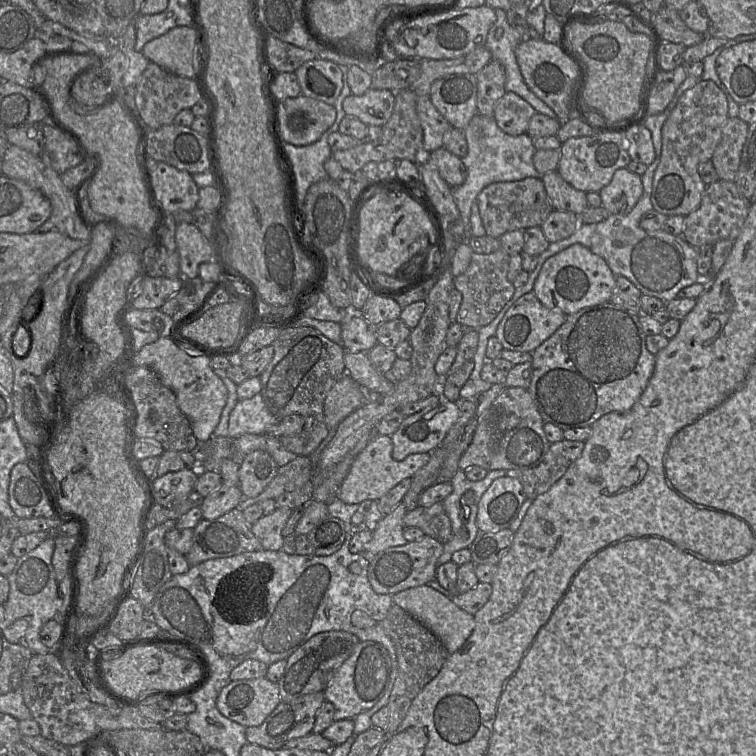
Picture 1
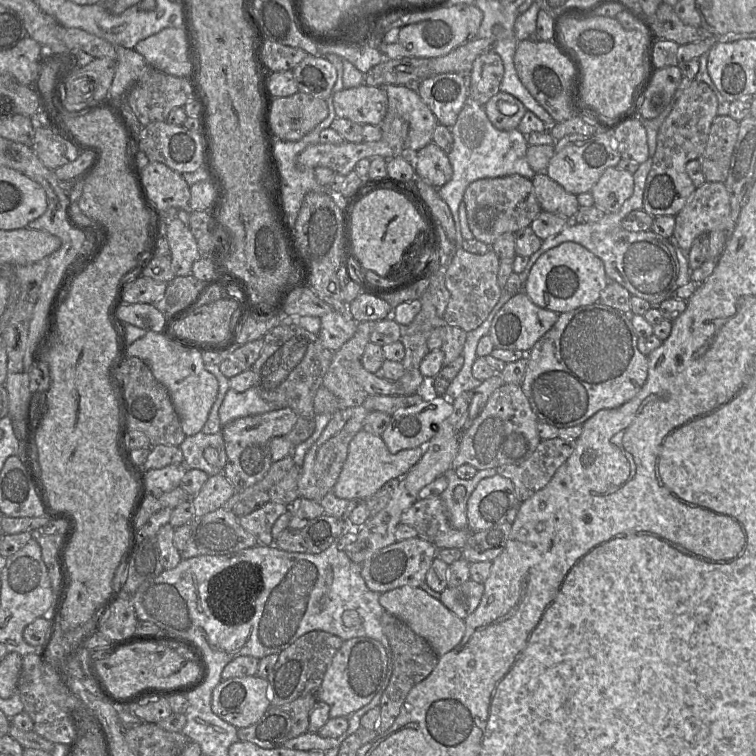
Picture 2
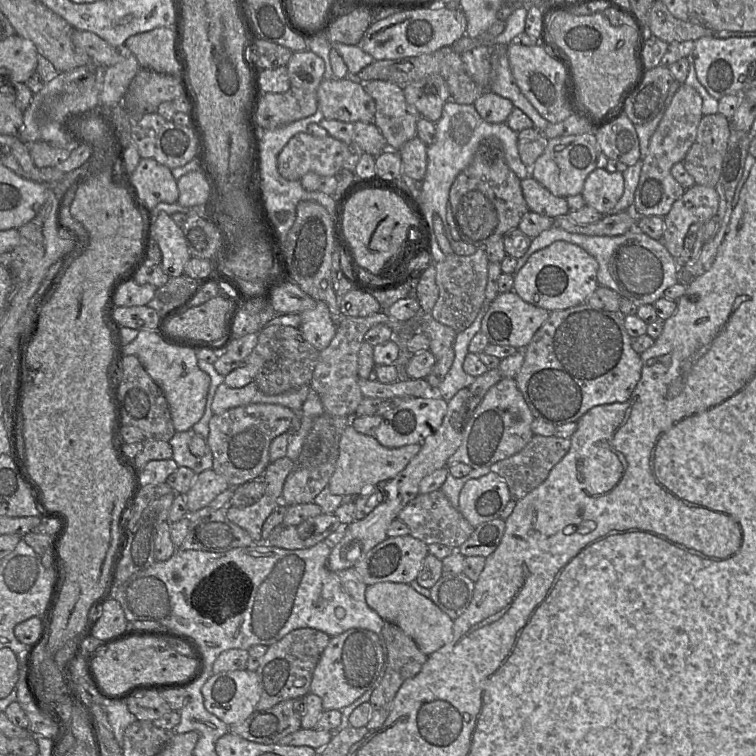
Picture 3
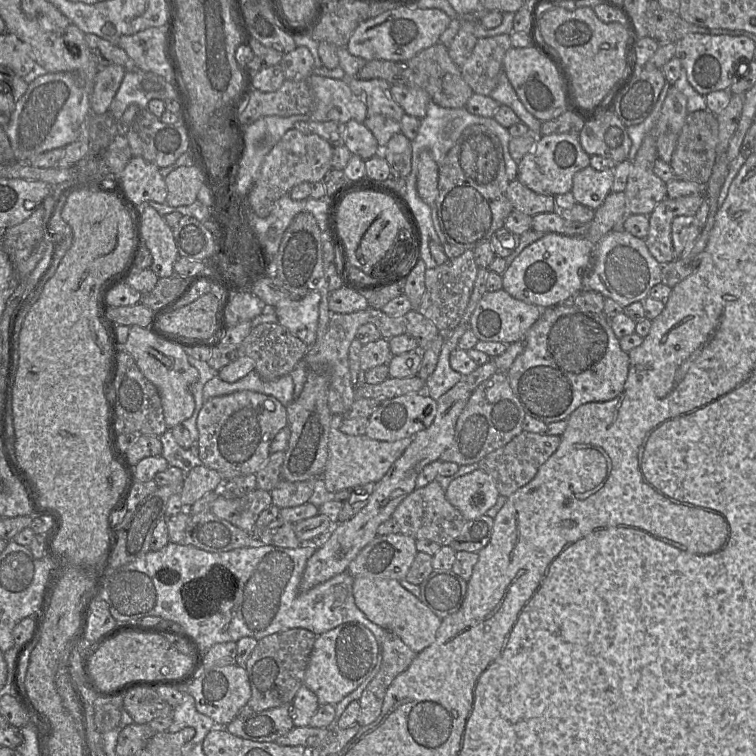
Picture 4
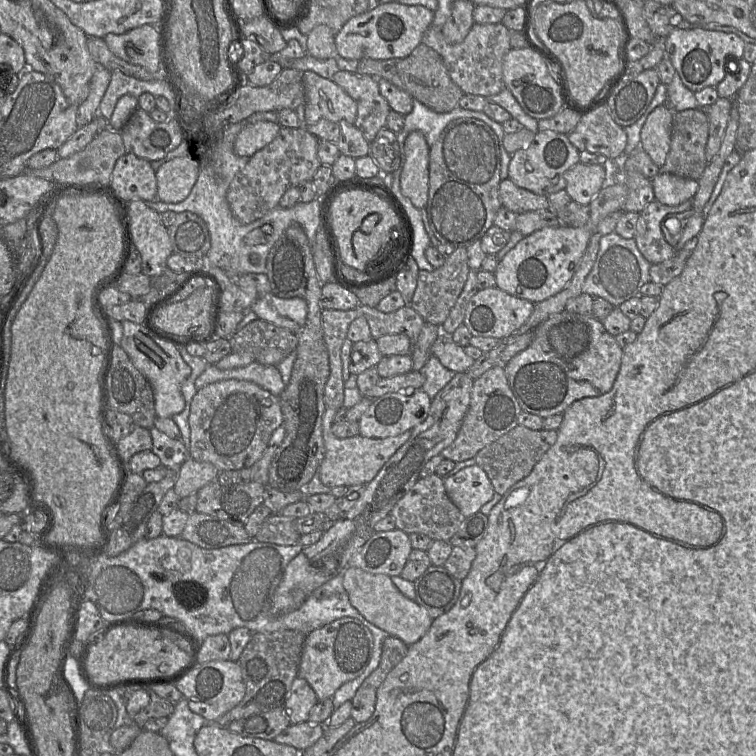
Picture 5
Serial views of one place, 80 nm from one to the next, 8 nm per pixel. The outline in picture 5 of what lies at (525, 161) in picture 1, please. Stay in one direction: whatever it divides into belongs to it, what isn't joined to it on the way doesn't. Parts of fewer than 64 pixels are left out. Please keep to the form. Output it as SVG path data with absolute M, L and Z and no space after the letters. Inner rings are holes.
M414 99L412 111L404 116L402 130L396 133L397 140L401 147L403 147L404 140L410 132L420 131L423 133L428 146L432 146L445 127L453 120L459 118L482 118L484 121L492 125L501 141L501 179L508 179L508 168L511 161L511 154L509 154L502 145L502 140L506 133L502 128L502 124L495 122L483 112L456 107L450 112L437 113Z

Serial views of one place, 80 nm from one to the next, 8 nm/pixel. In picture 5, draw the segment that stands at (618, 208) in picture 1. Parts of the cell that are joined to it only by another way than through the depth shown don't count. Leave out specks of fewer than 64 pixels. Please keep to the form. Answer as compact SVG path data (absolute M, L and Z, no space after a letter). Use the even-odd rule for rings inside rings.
M611 162L604 165L586 165L577 163L564 174L565 191L572 201L589 205L597 193L612 177Z

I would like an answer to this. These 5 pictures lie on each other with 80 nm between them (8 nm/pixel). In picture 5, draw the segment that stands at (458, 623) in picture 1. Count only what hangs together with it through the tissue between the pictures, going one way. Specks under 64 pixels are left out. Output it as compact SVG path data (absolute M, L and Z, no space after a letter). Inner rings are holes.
M348 566L343 572L343 586L351 604L363 617L376 627L396 637L407 646L419 641L430 629L433 619L427 610L415 600L407 598L385 574L372 574L360 568Z

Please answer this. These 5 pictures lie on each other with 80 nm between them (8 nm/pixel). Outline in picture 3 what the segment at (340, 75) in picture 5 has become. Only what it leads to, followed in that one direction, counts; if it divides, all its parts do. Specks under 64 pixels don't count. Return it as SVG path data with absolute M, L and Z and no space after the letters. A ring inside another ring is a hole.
M383 80L360 82L375 102L373 123L386 140L389 150L398 150L417 136L418 111L407 103L403 87Z

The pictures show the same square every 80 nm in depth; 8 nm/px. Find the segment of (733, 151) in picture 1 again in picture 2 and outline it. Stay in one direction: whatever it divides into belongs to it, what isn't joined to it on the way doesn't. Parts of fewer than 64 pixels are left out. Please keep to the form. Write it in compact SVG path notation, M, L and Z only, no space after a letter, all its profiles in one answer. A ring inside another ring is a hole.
M717 116L714 119L705 151L698 159L706 182L724 183L739 128L739 122L730 116Z

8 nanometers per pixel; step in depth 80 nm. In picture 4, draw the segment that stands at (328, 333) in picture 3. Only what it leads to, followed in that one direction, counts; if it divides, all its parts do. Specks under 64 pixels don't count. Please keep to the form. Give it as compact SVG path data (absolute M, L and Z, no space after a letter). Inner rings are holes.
M312 292L270 309L276 314L277 323L311 346L317 340L320 299L319 292Z

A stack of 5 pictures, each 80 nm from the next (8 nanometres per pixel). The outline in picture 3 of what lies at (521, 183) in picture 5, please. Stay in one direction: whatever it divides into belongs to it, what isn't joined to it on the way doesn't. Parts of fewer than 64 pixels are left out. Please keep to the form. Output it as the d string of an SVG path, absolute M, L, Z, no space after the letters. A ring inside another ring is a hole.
M593 130L579 135L566 135L547 140L542 155L530 168L530 176L553 195L568 197L581 194L588 175L596 168L606 168L607 158L600 150Z

